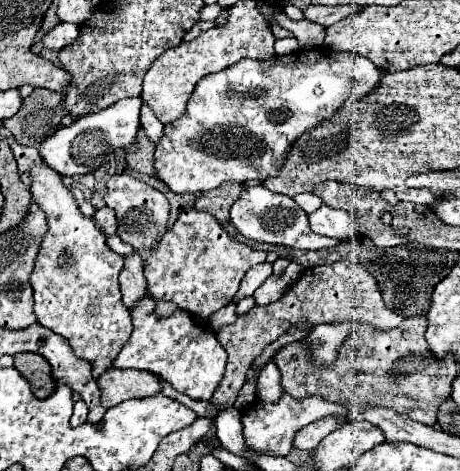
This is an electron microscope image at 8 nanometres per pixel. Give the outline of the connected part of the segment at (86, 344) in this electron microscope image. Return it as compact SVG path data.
M46 163L32 167L30 191L38 207L42 207L42 211L46 213L46 221L48 221L48 231L42 237L40 251L34 259L34 271L30 275L30 285L34 289L34 313L40 325L68 339L76 357L92 363L92 375L98 379L110 367L110 363L114 363L114 355L118 355L126 339L130 339L130 331L132 331L130 311L122 303L122 293L118 283L118 275L124 267L124 257L114 253L108 247L102 231L94 225L94 221L78 211L72 193L62 185L62 177Z

